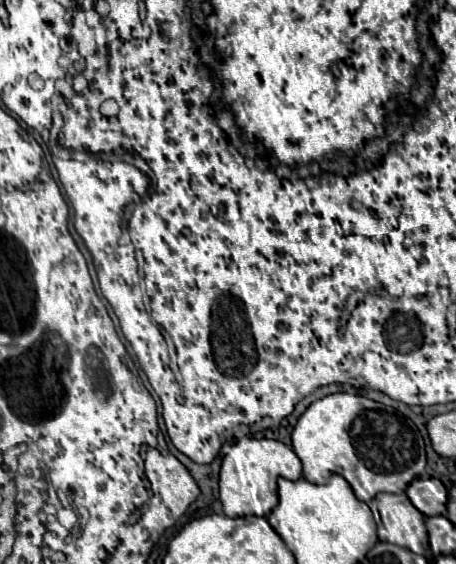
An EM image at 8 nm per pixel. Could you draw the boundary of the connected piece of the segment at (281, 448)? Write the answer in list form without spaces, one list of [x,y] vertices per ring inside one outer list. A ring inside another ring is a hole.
[[[248,436],[236,440],[223,456],[219,472],[219,500],[229,518],[239,516],[267,516],[279,502],[277,478],[301,478],[301,460],[295,452],[275,439],[255,439]]]

